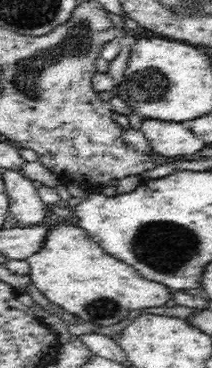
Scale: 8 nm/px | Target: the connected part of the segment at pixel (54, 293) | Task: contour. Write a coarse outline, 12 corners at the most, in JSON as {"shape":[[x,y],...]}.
{"shape":[[72,224],[27,259],[51,304],[115,325],[165,306],[145,279]]}

